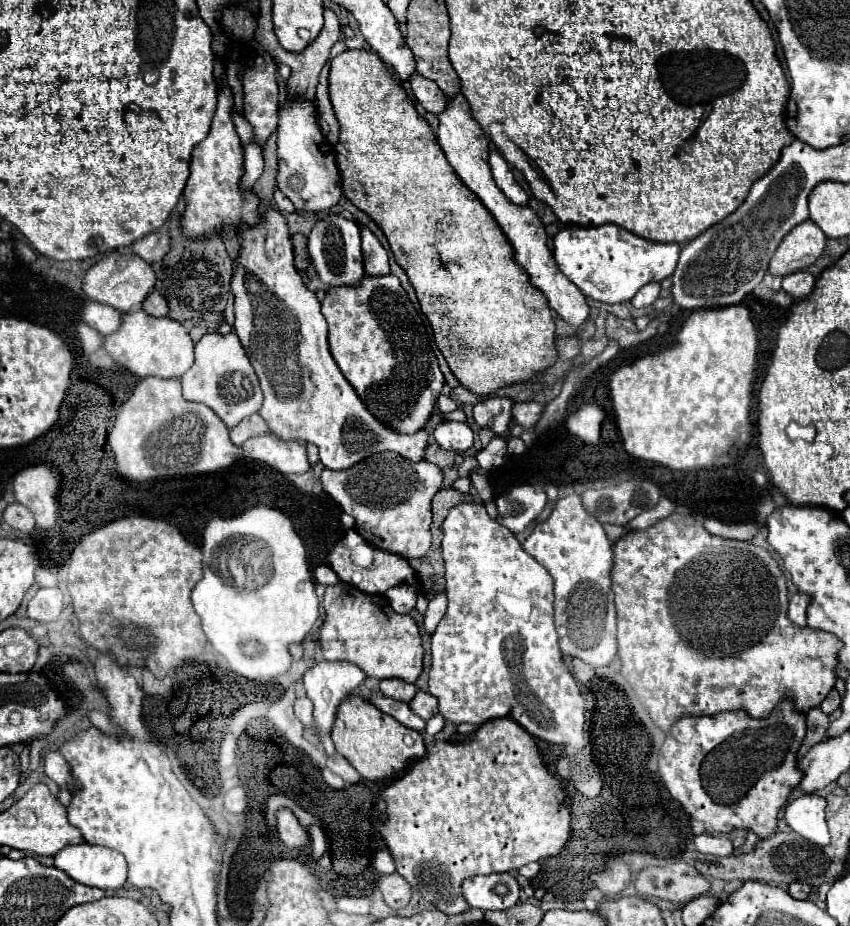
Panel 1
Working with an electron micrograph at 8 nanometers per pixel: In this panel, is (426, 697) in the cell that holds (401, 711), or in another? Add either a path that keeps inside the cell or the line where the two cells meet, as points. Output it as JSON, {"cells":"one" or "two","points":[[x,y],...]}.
{"cells":"two","points":[[409,703],[412,712],[415,712],[420,718],[423,718],[426,721]]}

